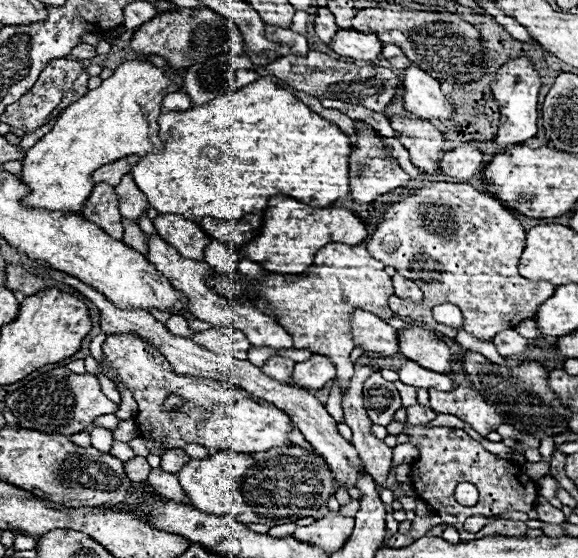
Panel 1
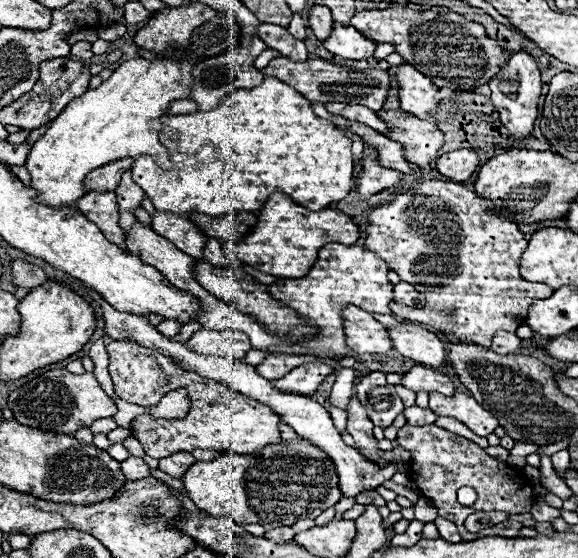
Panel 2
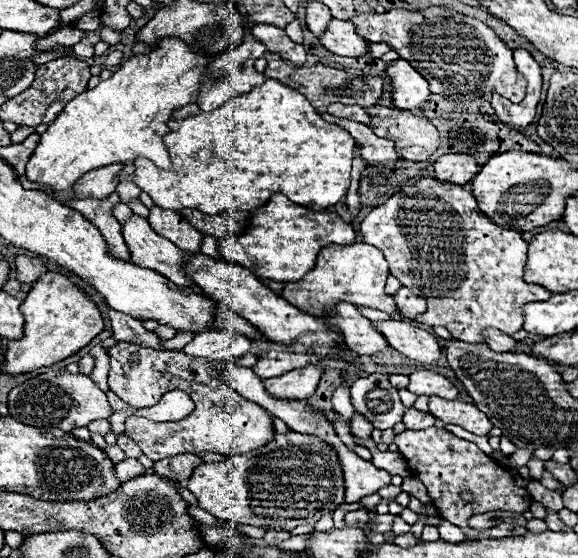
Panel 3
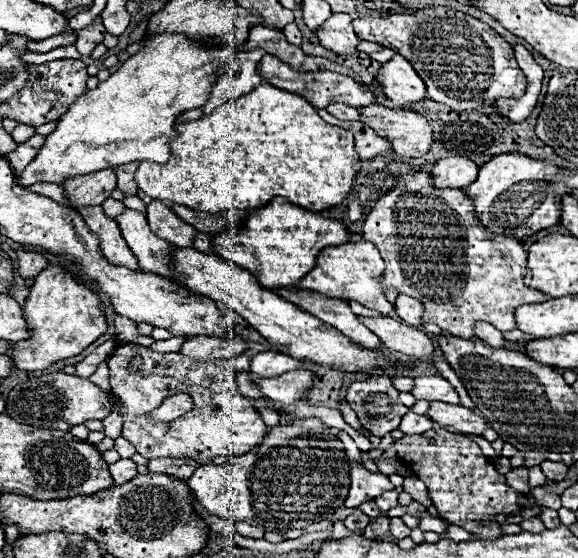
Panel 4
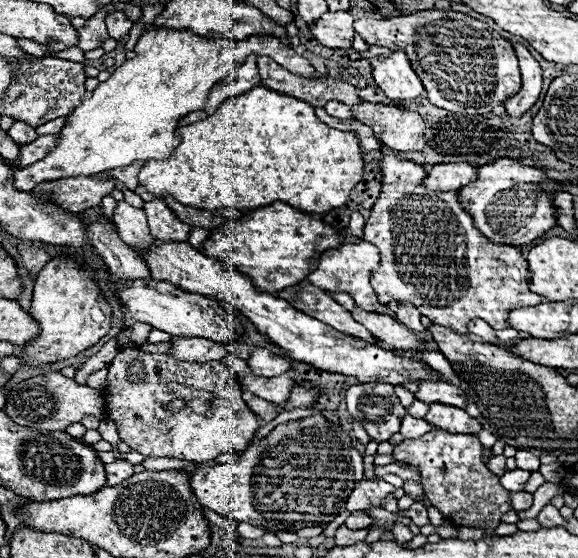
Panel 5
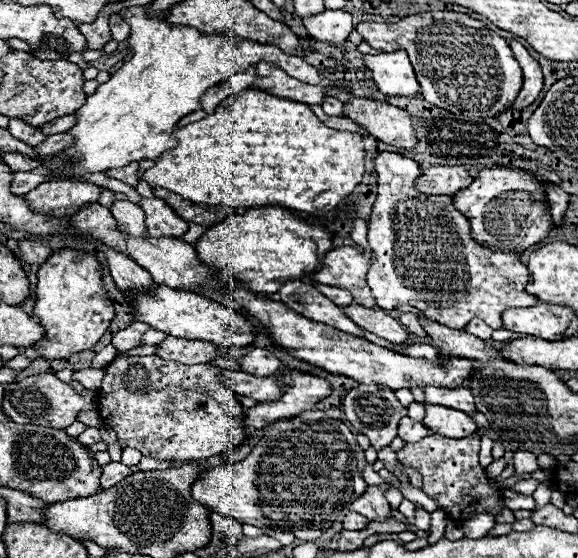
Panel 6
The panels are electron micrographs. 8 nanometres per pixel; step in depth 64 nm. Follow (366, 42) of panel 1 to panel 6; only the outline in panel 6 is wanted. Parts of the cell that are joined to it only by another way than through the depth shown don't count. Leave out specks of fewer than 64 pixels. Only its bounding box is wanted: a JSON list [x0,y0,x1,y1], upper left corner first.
[304,10,354,46]

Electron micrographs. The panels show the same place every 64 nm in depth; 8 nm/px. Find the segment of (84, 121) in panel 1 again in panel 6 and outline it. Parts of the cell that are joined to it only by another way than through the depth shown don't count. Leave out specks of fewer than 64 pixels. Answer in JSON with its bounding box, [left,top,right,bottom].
[12,6,326,194]

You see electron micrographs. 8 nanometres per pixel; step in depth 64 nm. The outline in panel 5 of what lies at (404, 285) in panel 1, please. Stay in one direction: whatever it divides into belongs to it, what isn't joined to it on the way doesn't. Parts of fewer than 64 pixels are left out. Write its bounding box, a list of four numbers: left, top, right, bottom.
[396,302,426,332]

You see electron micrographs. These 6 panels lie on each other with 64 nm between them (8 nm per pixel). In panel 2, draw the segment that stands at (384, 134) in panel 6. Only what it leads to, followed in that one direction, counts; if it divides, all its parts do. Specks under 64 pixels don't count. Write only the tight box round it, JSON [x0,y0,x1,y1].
[378,110,444,168]

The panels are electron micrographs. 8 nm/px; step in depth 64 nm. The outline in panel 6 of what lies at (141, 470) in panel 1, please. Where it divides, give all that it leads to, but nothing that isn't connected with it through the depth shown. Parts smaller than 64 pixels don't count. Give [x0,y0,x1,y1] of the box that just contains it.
[100,462,130,490]

